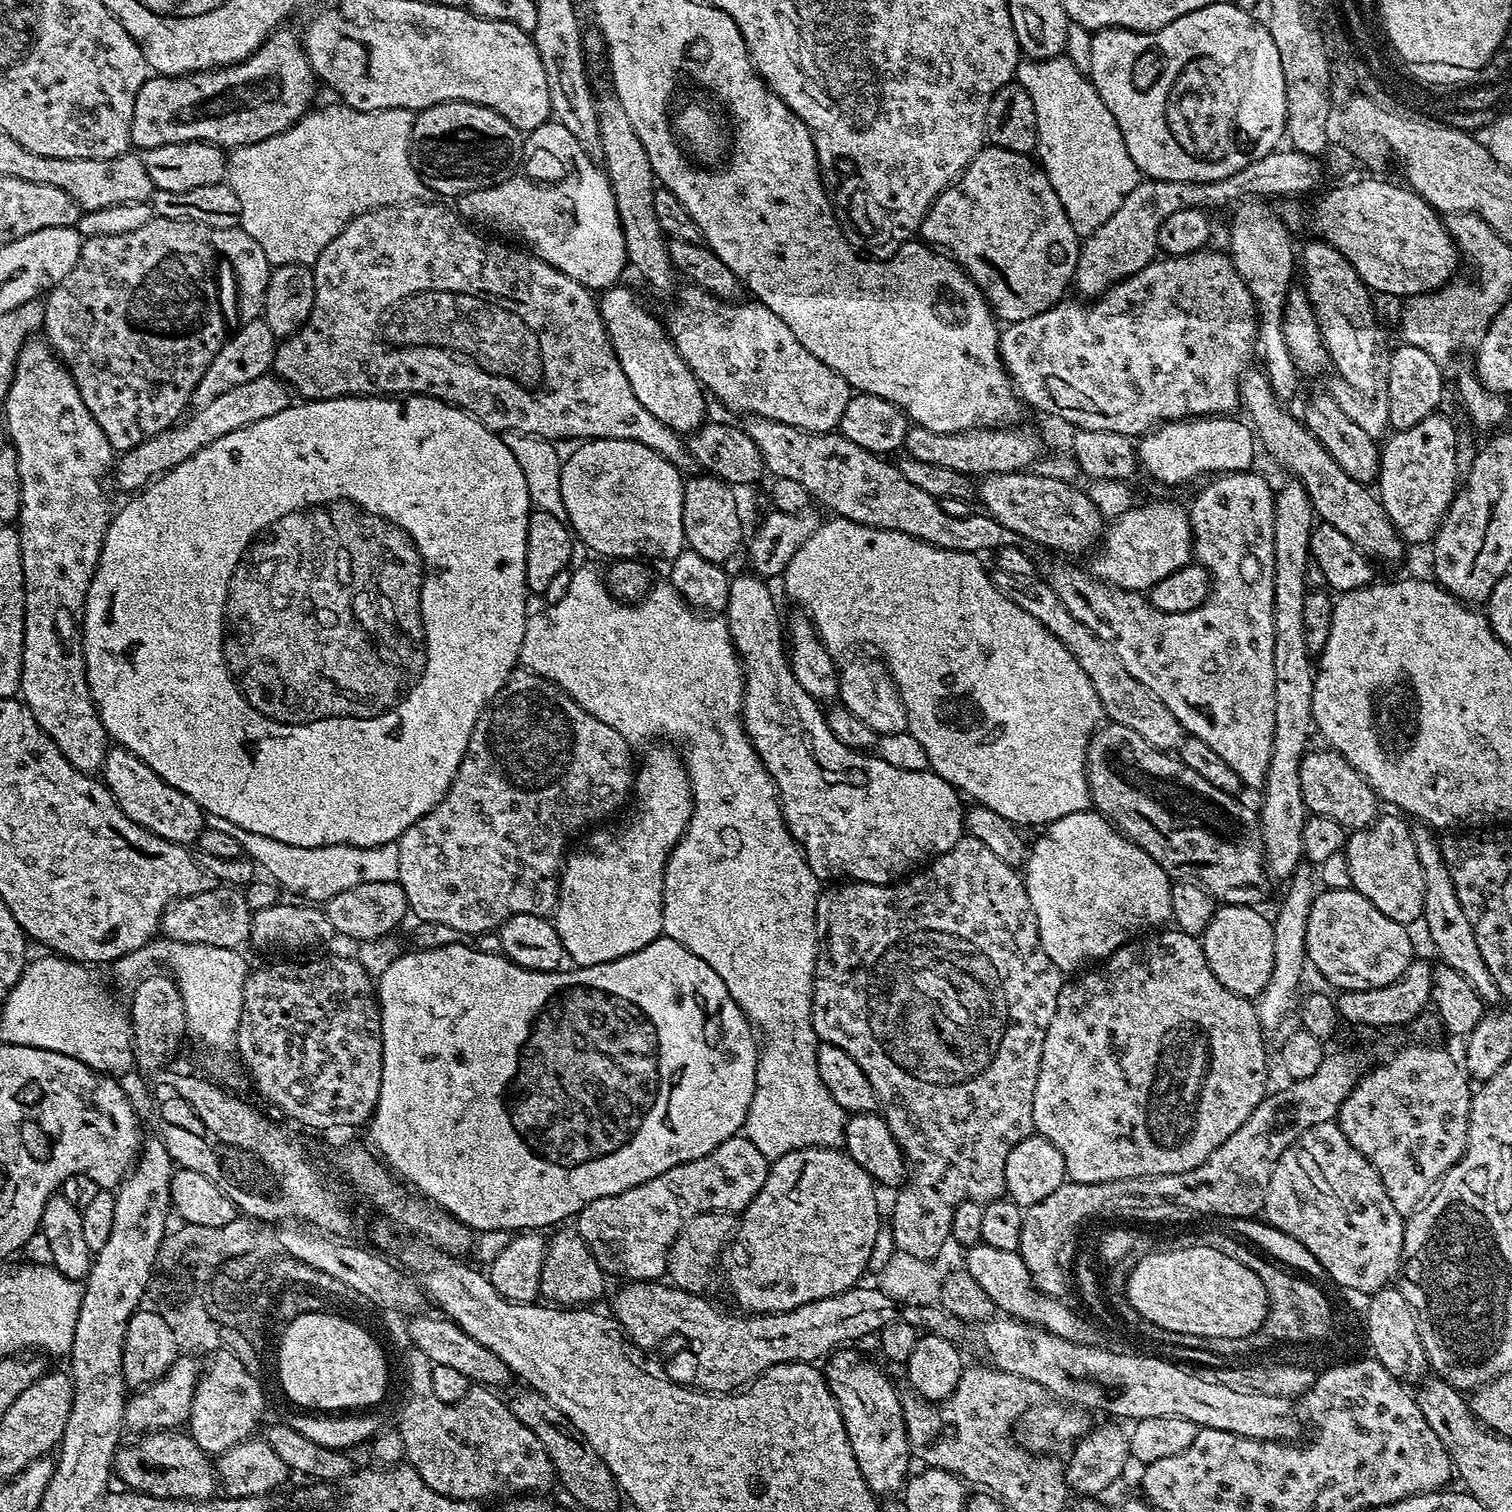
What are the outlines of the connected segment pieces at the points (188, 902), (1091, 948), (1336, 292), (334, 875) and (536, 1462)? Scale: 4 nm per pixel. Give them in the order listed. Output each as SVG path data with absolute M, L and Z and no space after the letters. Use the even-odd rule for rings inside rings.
M217 886L193 896L181 896L179 900L172 903L160 919L160 932L167 939L183 944L205 944L219 948L239 949L240 944L249 943L252 934L252 913L252 907L246 902L244 893L239 887Z
M1089 810L1066 814L1066 818L1058 818L1043 832L1044 836L1038 837L1036 844L1034 840L1031 845L1022 875L1030 906L1038 922L1042 950L1046 950L1050 962L1054 962L1061 972L1072 974L1093 962L1103 961L1133 938L1159 929L1171 921L1170 890L1173 881L1166 870L1162 870L1162 866L1158 866L1158 862L1154 862L1146 850L1129 840L1100 812Z
M1313 238L1304 248L1304 253L1298 256L1299 263L1304 263L1303 287L1312 303L1320 333L1324 338L1324 348L1328 351L1331 367L1349 384L1351 391L1356 394L1368 394L1376 384L1376 351L1380 348L1380 332L1376 329L1376 308L1372 305L1373 293L1362 282L1362 278L1354 270L1354 266L1345 256L1338 254L1334 246L1325 240Z
M232 828L234 838L240 844L240 851L247 859L256 865L257 869L264 868L269 877L285 893L293 892L293 897L308 898L304 896L321 896L327 898L334 894L342 894L342 890L350 890L354 886L362 886L366 882L398 881L398 846L395 842L374 846L373 848L359 848L349 844L335 844L334 846L290 846L286 842L278 842L278 838L266 838L266 834L250 834L250 830Z
M472 1384L469 1385L468 1391L463 1395L463 1398L458 1400L460 1408L450 1408L448 1405L440 1408L440 1404L436 1404L436 1412L432 1412L432 1420L428 1420L428 1424L416 1424L416 1432L412 1432L412 1424L404 1424L404 1432L400 1436L405 1444L404 1455L407 1463L412 1465L412 1469L419 1474L422 1482L426 1482L426 1486L430 1486L430 1490L434 1490L451 1500L481 1502L480 1500L492 1500L495 1496L515 1498L521 1494L540 1494L543 1493L543 1488L548 1488L551 1484L554 1484L552 1463L542 1446L542 1442L538 1442L538 1438L534 1438L534 1434L530 1430L526 1430L526 1426L522 1426L522 1422L518 1422L518 1418L514 1418L514 1414L508 1409L507 1403L503 1399L499 1400L497 1396L499 1395L495 1391L485 1388L483 1385Z

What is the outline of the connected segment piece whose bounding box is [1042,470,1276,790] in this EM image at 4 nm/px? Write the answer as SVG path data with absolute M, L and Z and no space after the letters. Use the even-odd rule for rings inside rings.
M1256 470L1220 474L1209 480L1212 481L1197 494L1192 508L1190 507L1187 511L1188 519L1192 523L1195 559L1202 567L1208 569L1211 575L1211 591L1202 606L1182 614L1160 612L1153 608L1141 593L1127 592L1125 588L1114 588L1111 584L1104 583L1103 580L1097 580L1091 571L1084 569L1083 572L1082 569L1075 568L1072 564L1063 564L1060 561L1063 559L1060 558L1052 558L1052 561L1045 566L1042 576L1054 590L1054 594L1058 594L1058 598L1062 598L1062 606L1066 606L1066 610L1070 610L1070 614L1074 614L1074 618L1078 618L1078 622L1082 622L1082 626L1086 626L1086 630L1098 634L1098 638L1102 638L1102 642L1106 642L1110 646L1110 650L1114 650L1114 654L1118 654L1118 662L1122 662L1122 666L1126 666L1126 670L1130 670L1130 678L1138 678L1138 682L1142 682L1142 686L1146 686L1146 690L1150 690L1150 694L1154 694L1158 698L1158 702L1162 702L1162 706L1166 706L1166 710L1170 710L1170 714L1174 714L1174 718L1178 718L1185 733L1206 742L1206 746L1210 746L1210 750L1214 750L1214 754L1218 754L1218 758L1222 758L1222 762L1226 762L1230 766L1230 770L1234 770L1234 774L1238 774L1241 785L1245 789L1260 790L1263 789L1264 779L1268 774L1272 743L1274 742L1274 522L1276 521L1274 510L1276 509L1276 497L1274 488L1268 485L1267 478L1259 476Z

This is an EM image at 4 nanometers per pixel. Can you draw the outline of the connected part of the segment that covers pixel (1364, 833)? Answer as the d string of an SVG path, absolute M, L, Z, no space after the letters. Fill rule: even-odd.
M1381 815L1373 824L1355 829L1347 837L1346 855L1350 862L1352 887L1374 906L1378 906L1386 918L1394 918L1394 922L1412 926L1415 920L1417 923L1424 915L1422 866L1418 866L1412 828L1407 824L1409 821L1396 816Z

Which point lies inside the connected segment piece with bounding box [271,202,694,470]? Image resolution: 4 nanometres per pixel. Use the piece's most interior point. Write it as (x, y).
(408, 302)

